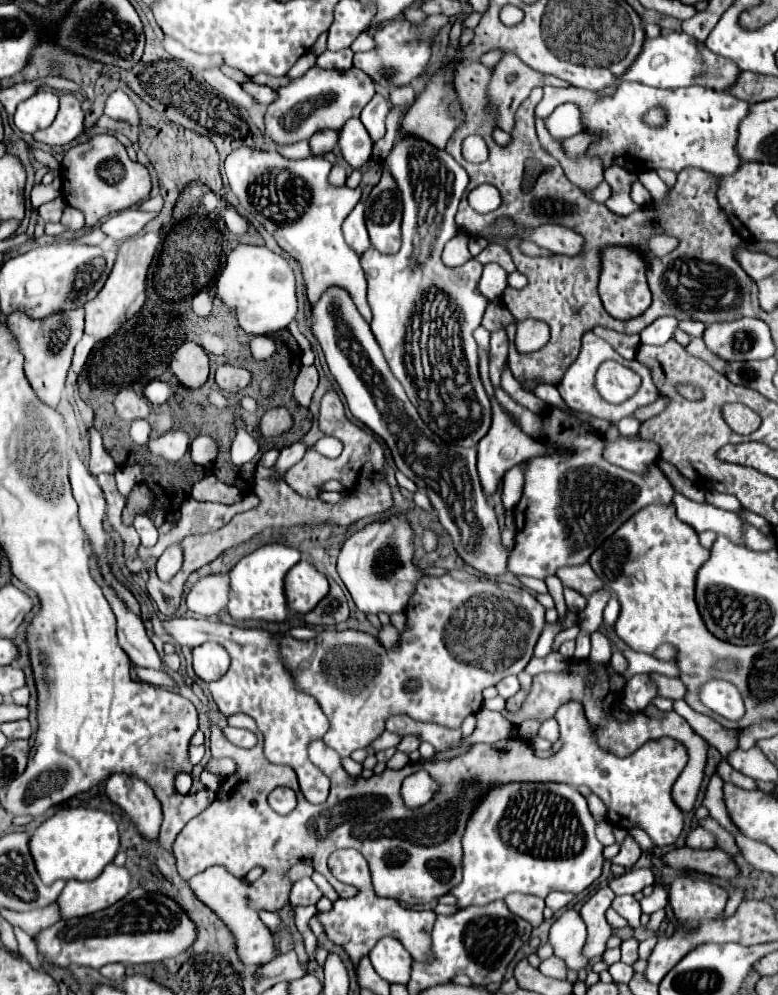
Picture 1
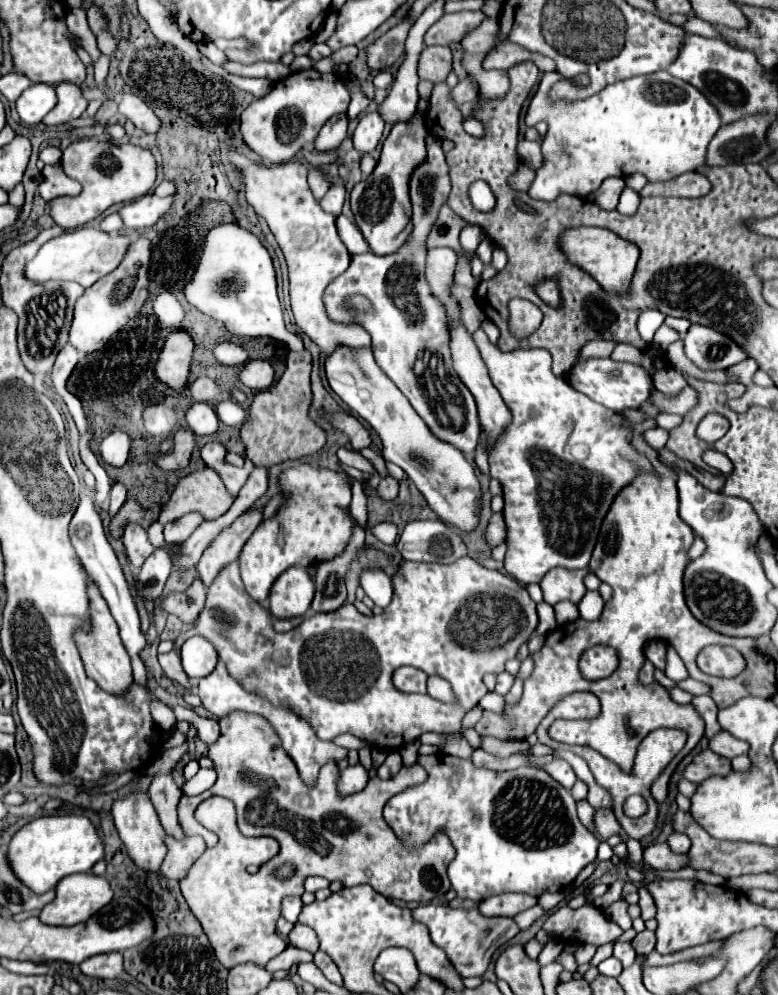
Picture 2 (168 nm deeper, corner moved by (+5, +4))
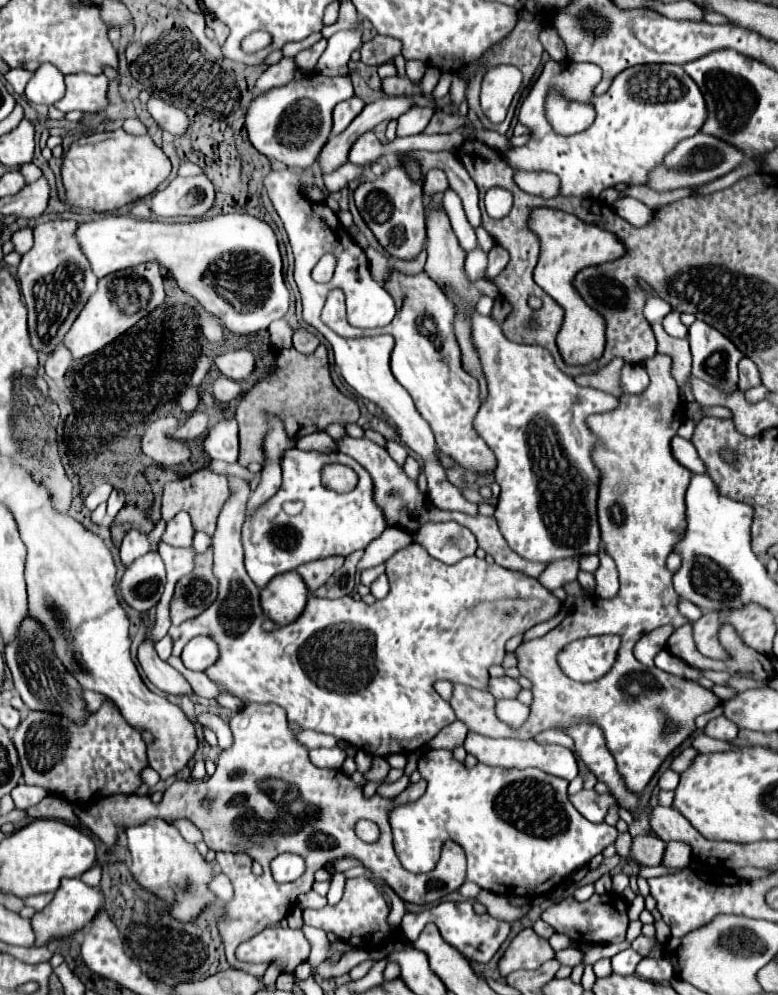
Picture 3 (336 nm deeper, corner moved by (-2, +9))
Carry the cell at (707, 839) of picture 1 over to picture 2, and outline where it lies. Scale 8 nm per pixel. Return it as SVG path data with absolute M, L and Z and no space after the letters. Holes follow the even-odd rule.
M672 833L666 843L668 843L670 849L676 851L676 853L688 853L688 851L690 851L690 845L692 845L692 843L690 843L690 837L684 835L684 833Z

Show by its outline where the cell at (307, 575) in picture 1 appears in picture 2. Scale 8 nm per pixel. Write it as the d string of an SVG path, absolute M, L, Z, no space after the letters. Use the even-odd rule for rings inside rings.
M306 567L286 569L272 585L268 609L278 619L304 617L314 597L314 579Z

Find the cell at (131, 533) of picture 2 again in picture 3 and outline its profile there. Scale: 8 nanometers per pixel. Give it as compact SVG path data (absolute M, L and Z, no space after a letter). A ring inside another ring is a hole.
M131 530L127 532L127 536L123 538L121 542L121 548L119 548L119 560L123 566L129 566L135 558L143 556L149 552L149 542L147 542L147 536L141 534L139 530Z

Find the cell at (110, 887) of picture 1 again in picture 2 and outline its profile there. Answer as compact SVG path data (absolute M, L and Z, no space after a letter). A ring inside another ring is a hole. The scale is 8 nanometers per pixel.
M92 871L68 875L56 885L56 899L48 903L40 921L48 925L76 925L88 921L92 913L100 911L114 897L108 879Z

